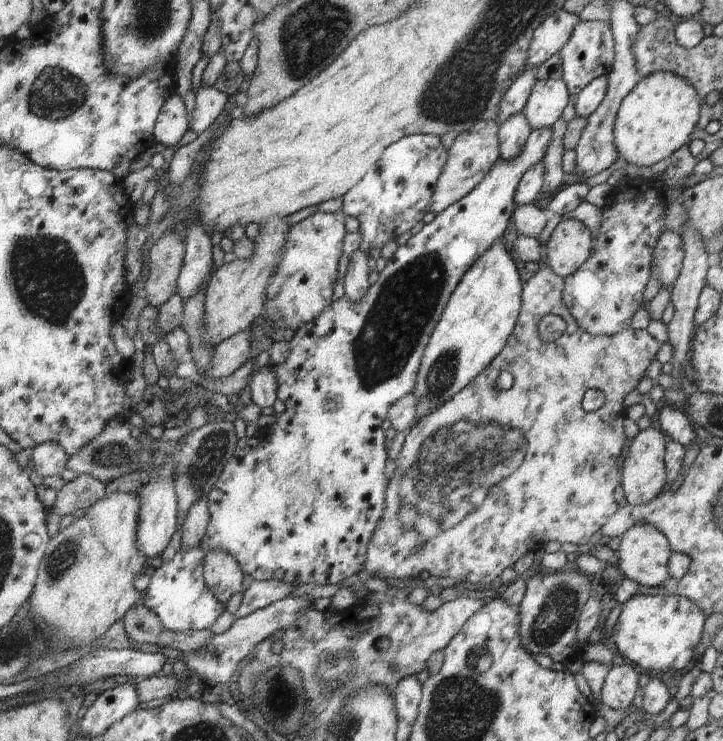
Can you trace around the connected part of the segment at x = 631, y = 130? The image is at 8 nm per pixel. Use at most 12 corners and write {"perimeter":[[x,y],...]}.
{"perimeter":[[644,77],[621,103],[617,154],[655,166],[699,122],[694,88]]}

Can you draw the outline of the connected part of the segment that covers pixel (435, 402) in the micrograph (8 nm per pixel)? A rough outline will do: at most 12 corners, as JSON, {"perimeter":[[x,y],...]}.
{"perimeter":[[500,238],[452,292],[412,392],[418,419],[500,354],[522,278]]}

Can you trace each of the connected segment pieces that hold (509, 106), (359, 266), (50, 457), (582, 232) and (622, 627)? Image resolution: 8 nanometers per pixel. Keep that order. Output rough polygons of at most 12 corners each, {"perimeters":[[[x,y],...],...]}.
{"perimeters":[[[530,67],[500,102],[498,126],[521,113],[538,79]],[[359,249],[350,256],[344,296],[363,300],[371,288],[368,256]],[[55,441],[33,448],[34,470],[62,475],[70,456]],[[562,219],[548,266],[566,279],[593,254],[592,229]],[[637,594],[612,640],[646,670],[684,670],[707,618],[682,596]]]}

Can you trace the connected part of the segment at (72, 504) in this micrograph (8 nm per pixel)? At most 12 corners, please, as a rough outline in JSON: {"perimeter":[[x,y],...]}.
{"perimeter":[[80,473],[57,492],[48,511],[72,515],[100,501],[104,484]]}

